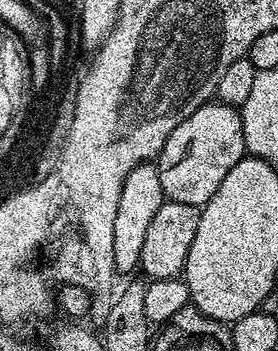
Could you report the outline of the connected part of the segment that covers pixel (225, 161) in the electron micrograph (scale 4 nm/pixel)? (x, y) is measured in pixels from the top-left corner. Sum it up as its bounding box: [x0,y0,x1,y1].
[157,102,247,206]

